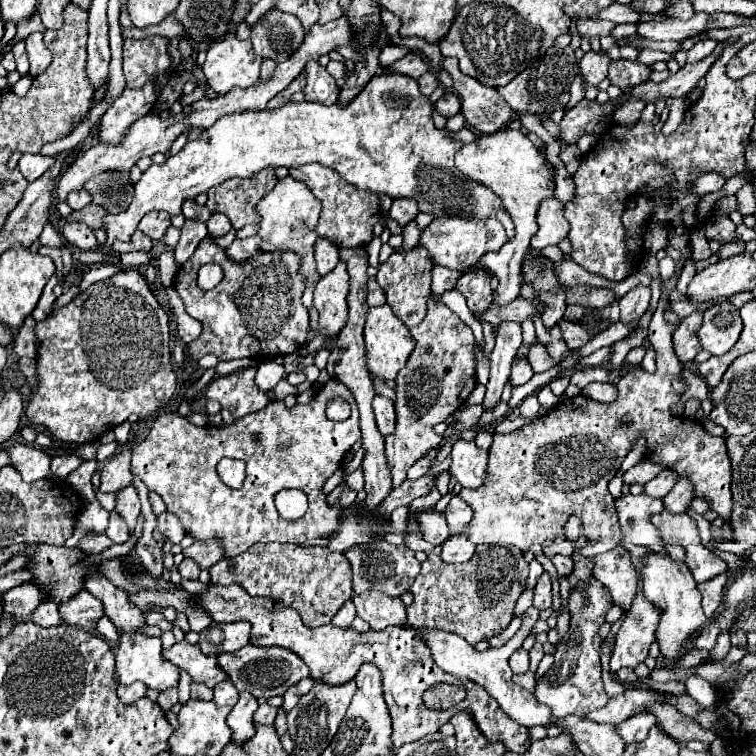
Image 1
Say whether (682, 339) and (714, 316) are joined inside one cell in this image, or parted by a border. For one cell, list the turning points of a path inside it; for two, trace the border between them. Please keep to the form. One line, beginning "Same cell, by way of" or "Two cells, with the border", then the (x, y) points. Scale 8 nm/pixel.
Two cells, with the border (703, 313), (701, 328), (699, 329), (699, 331), (697, 331), (697, 337), (699, 338), (701, 345), (703, 346), (703, 350)

